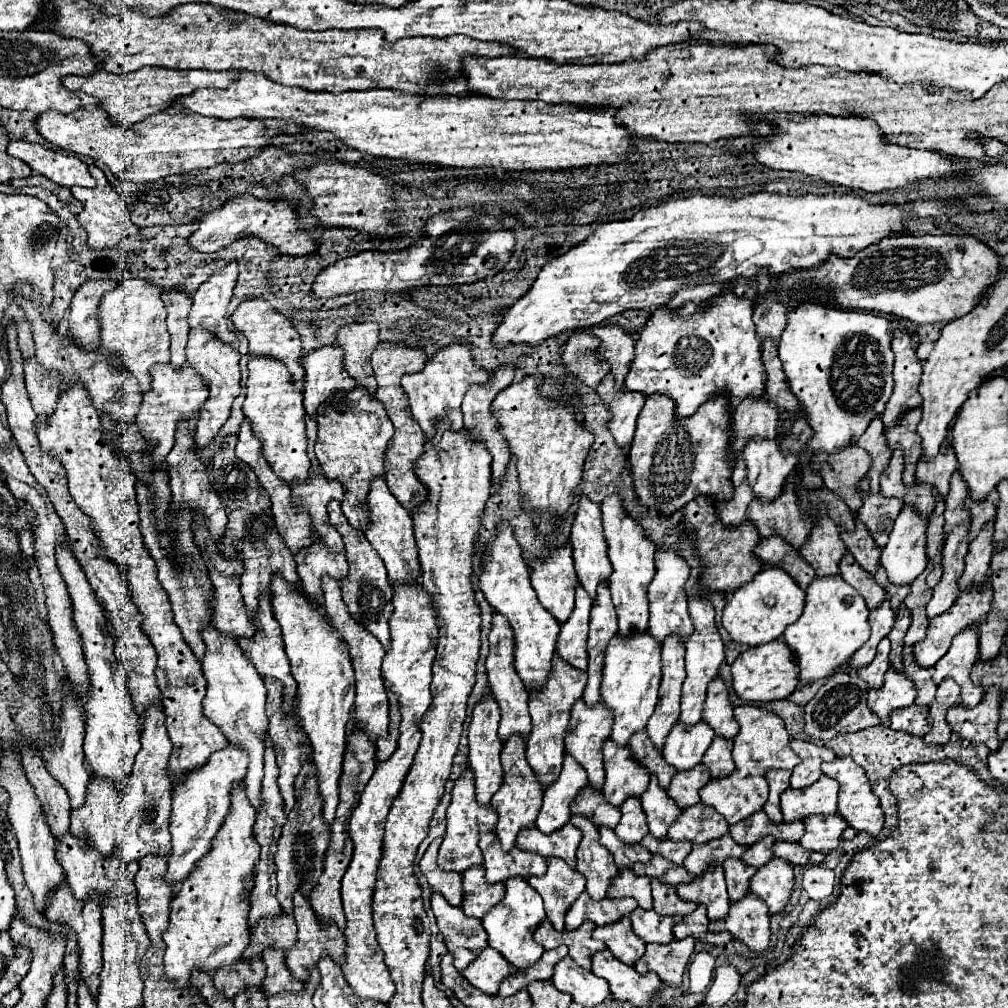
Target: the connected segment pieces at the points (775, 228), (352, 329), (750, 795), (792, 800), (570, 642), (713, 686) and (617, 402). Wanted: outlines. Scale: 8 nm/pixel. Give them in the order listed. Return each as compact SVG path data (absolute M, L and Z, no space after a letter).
M752 193L740 199L720 195L690 195L670 199L656 207L640 209L626 221L604 223L594 233L572 247L568 253L542 267L530 291L520 297L504 315L494 333L494 343L506 347L512 343L538 345L562 331L588 329L626 309L656 309L668 303L682 287L704 283L726 283L738 277L756 277L762 269L780 275L790 269L810 269L828 261L830 255L854 257L858 251L886 237L904 235L904 213L898 205L870 203L858 195L780 195Z
M372 321L366 323L348 323L336 335L336 341L344 347L344 367L352 379L362 383L370 393L376 391L376 379L370 365L370 355L380 341L378 325Z
M732 771L726 777L710 779L700 789L700 799L724 815L728 825L734 825L764 807L768 799L768 783L760 773L744 777L738 771Z
M822 775L812 787L786 789L780 795L780 807L784 819L804 819L808 815L830 815L836 813L838 783L828 775Z
M576 585L576 605L572 615L562 623L556 651L560 657L570 663L572 667L578 667L586 671L588 665L588 653L586 653L586 639L588 639L588 617L590 617L592 599L584 591L584 587Z
M720 677L712 679L712 683L708 685L708 697L704 703L702 719L716 731L716 735L734 739L738 733L738 721L732 715L728 689Z
M608 373L600 385L596 387L598 395L602 397L604 405L610 409L612 419L608 421L608 427L616 439L616 443L628 451L630 441L636 431L636 419L638 413L644 407L644 395L638 391L628 391L626 387L616 387L612 373Z

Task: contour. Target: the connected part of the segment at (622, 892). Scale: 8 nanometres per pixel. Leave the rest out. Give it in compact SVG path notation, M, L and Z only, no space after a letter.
M620 869L608 887L608 897L634 897L642 909L652 909L652 893L650 879L646 875L636 875L632 869Z

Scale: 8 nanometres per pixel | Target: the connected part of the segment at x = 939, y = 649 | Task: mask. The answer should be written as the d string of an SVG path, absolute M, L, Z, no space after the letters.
M986 583L970 587L968 591L960 593L960 597L956 599L956 603L944 615L938 615L936 619L930 621L926 637L920 643L914 645L914 657L916 657L918 665L922 665L922 667L934 667L938 663L938 659L942 659L946 655L946 651L950 649L950 643L952 643L954 635L958 635L964 627L980 623L980 619L984 619L988 615L990 607L992 607L992 587L986 585Z

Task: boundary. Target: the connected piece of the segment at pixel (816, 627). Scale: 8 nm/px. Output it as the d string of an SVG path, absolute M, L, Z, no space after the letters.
M842 575L816 577L806 589L806 605L802 617L788 625L784 641L794 651L800 665L800 683L810 683L828 677L838 665L846 663L870 637L868 605L864 597L848 585Z

